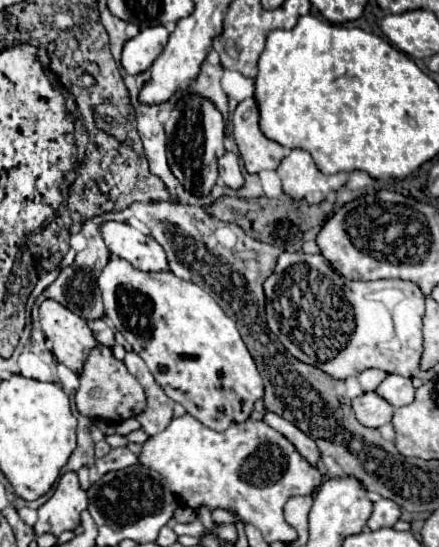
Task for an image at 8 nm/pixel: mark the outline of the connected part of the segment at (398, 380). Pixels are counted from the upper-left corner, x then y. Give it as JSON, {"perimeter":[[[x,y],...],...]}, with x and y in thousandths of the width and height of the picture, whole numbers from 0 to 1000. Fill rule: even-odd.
{"perimeter":[[[882,686],[877,697],[854,711],[863,726],[886,733],[895,744],[932,740],[945,726],[945,707],[936,704],[936,693],[913,686]]]}

